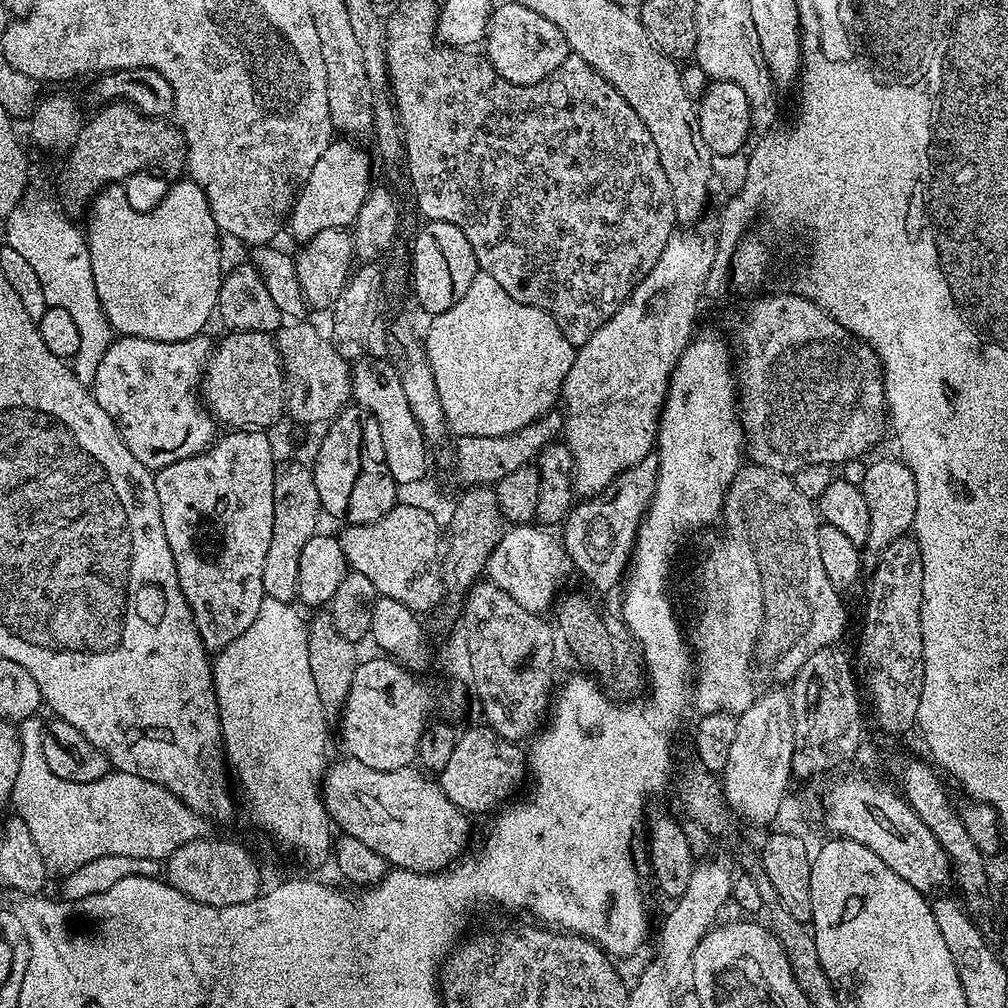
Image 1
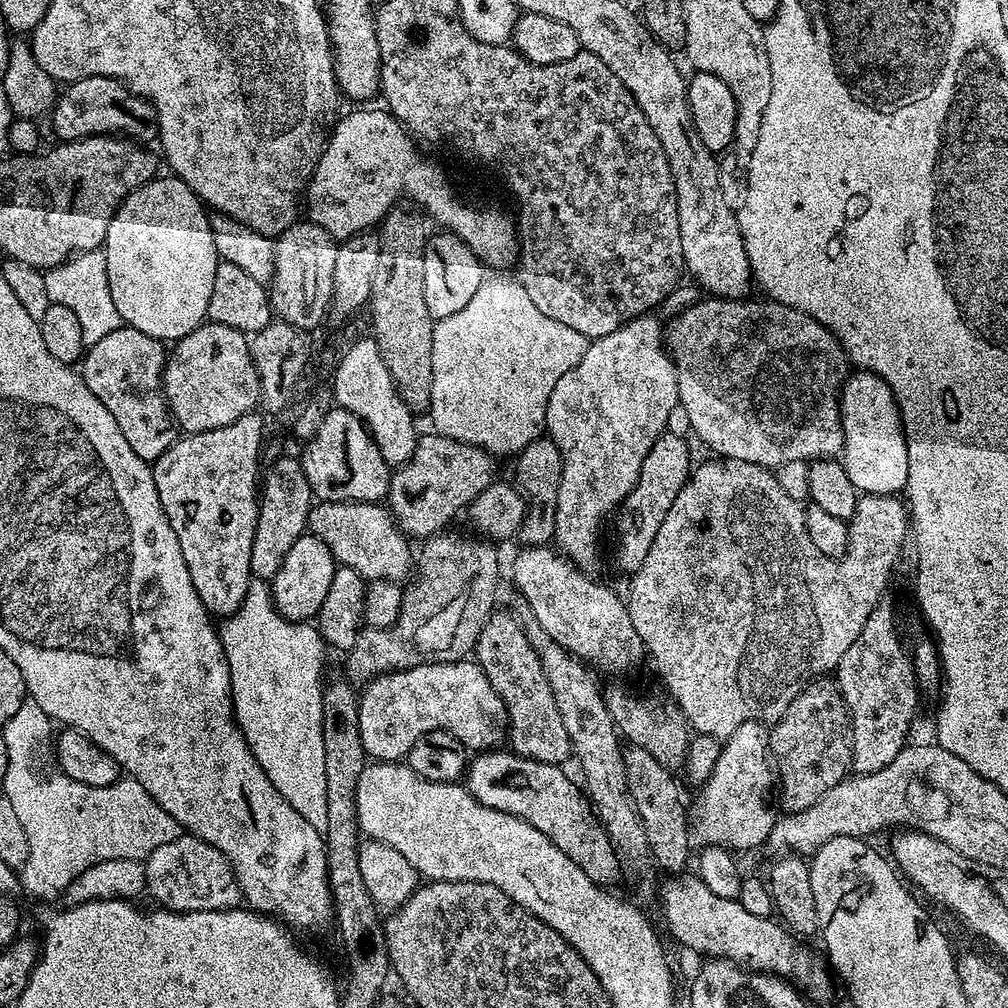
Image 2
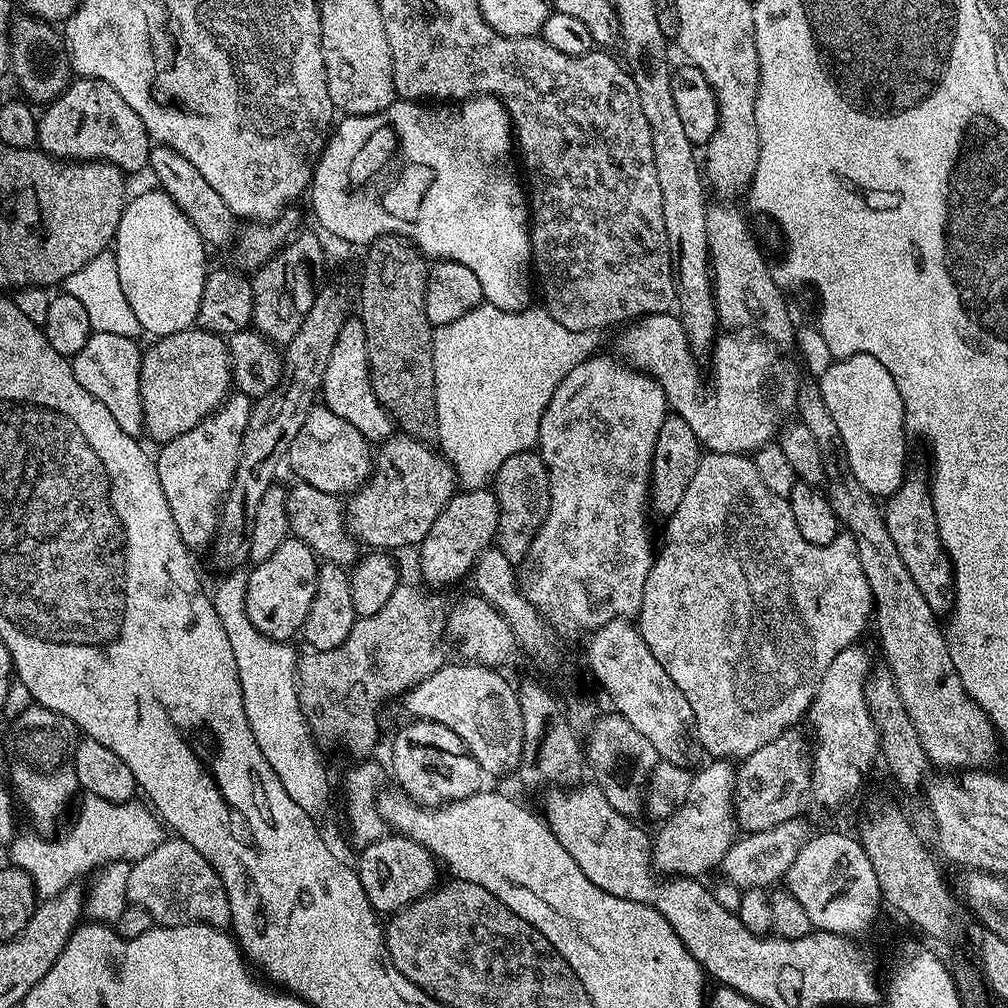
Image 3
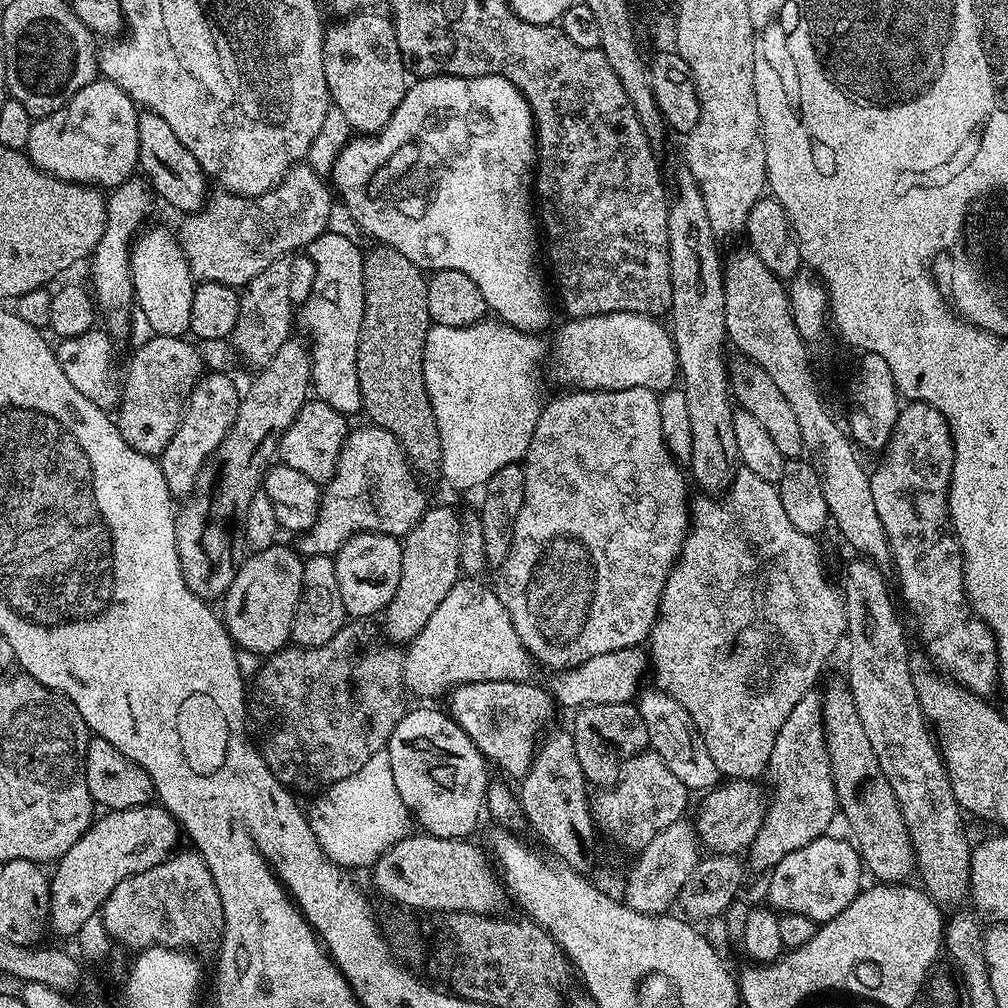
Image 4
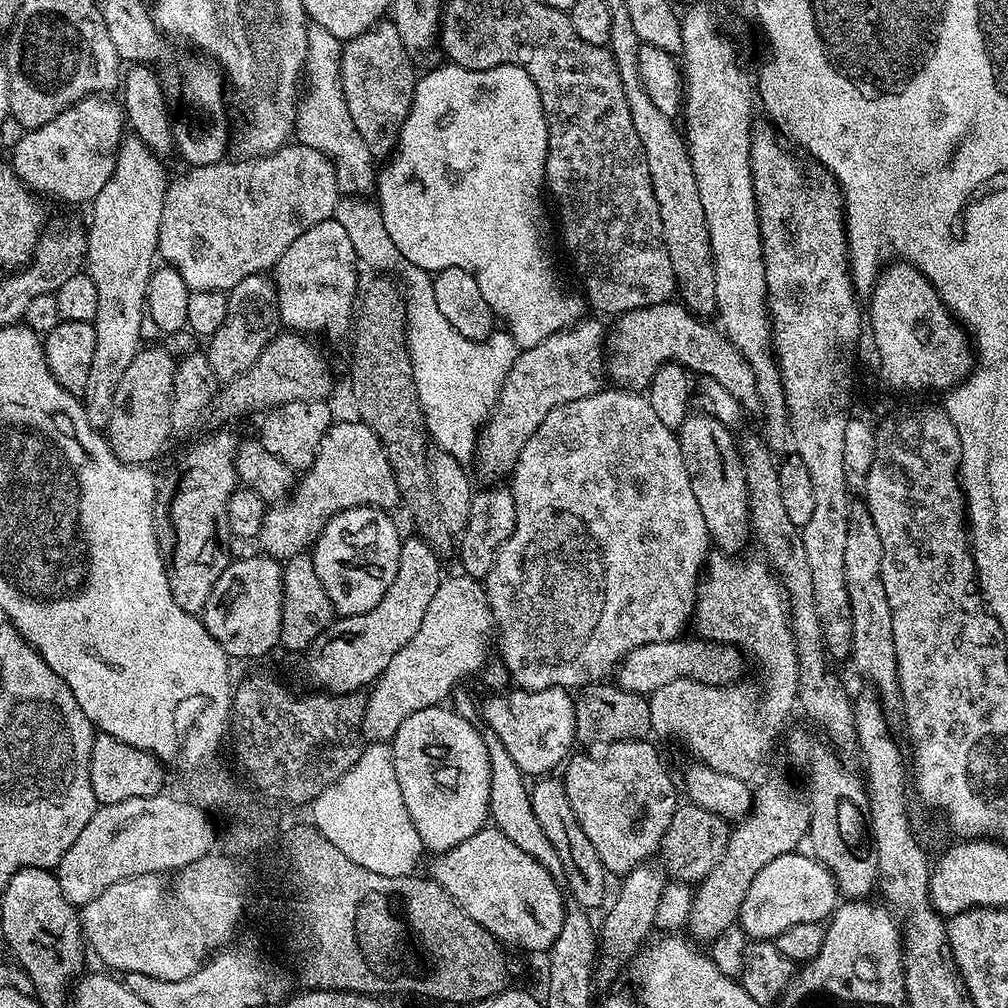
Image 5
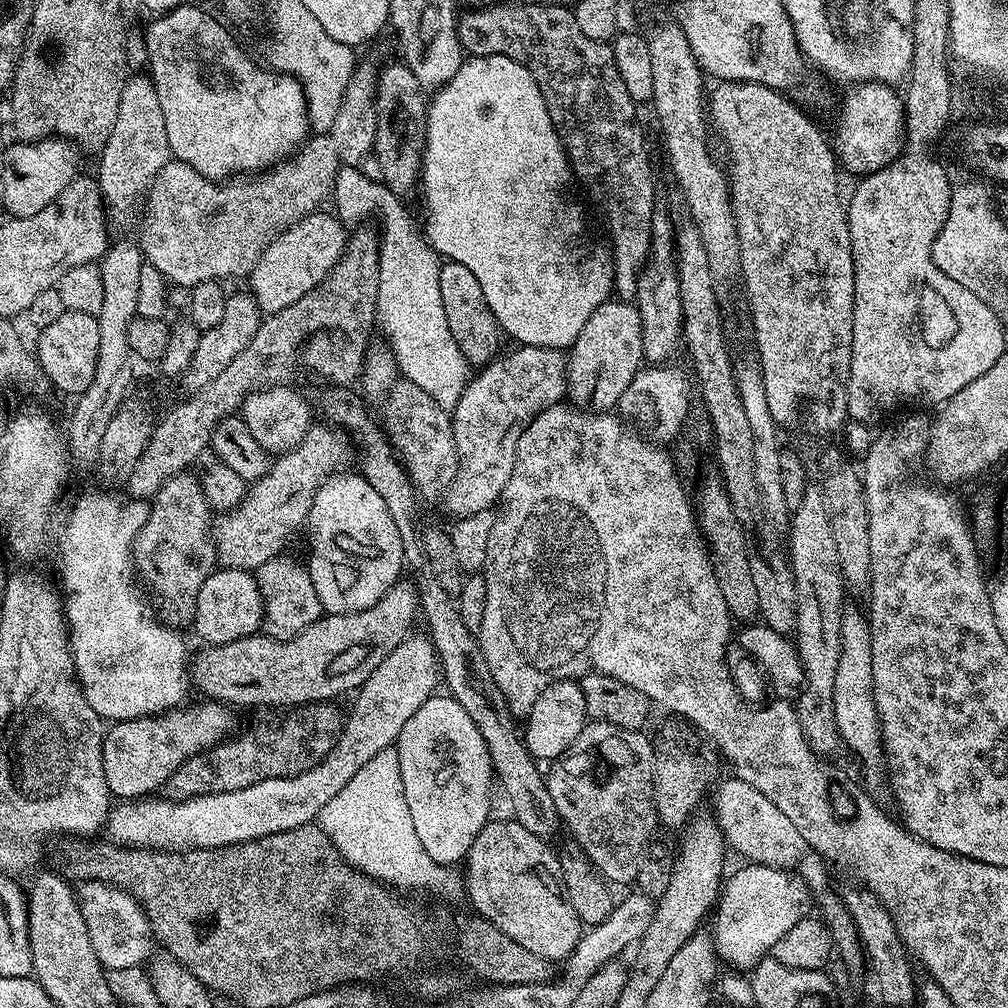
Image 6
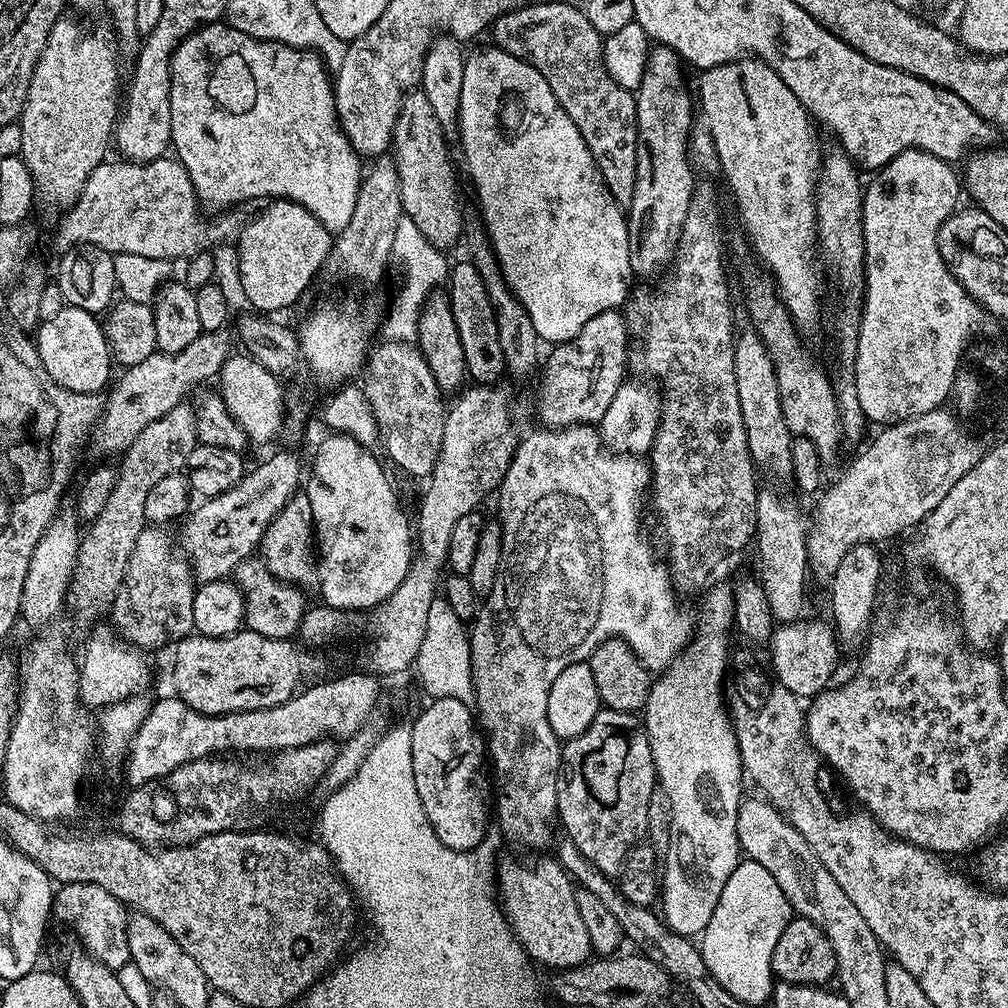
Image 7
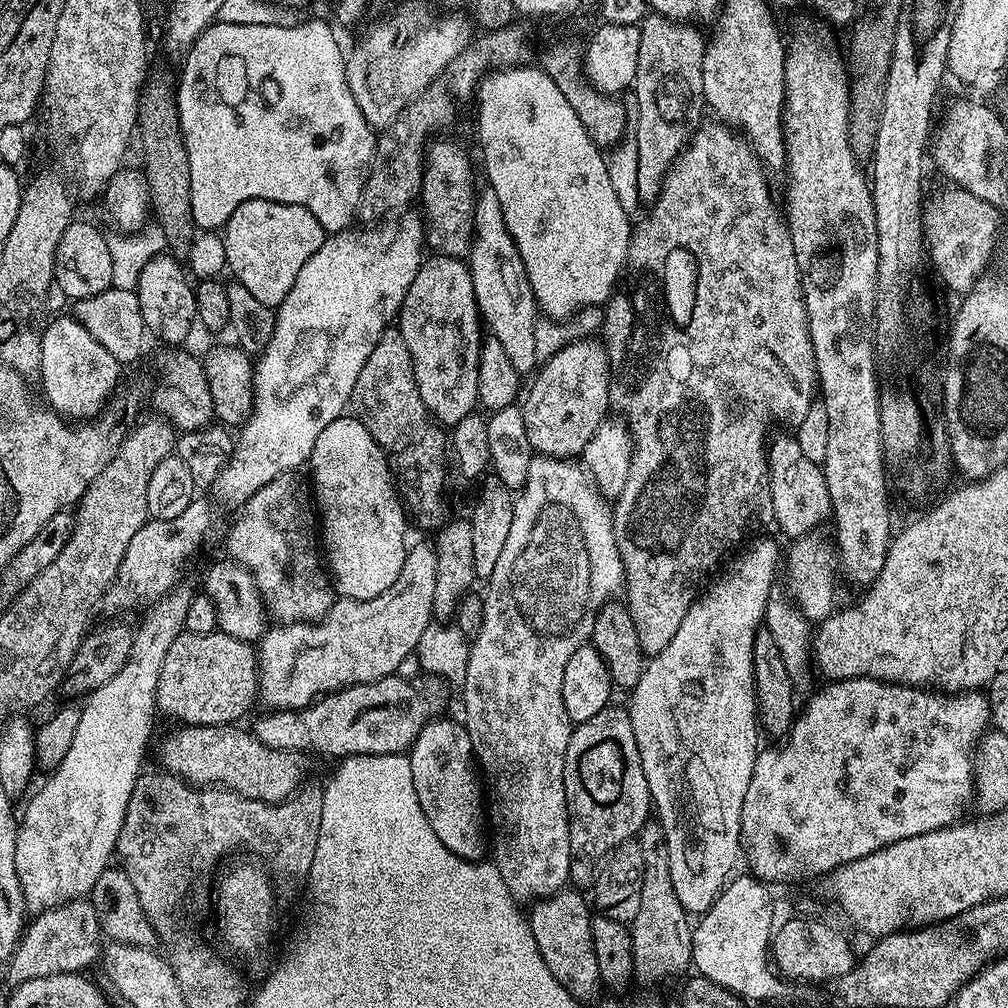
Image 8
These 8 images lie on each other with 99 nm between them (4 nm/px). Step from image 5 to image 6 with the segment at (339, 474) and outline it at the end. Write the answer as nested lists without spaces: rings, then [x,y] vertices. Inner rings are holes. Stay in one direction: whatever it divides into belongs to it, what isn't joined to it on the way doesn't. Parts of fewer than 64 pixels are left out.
[[[323,422],[313,423],[309,428],[306,438],[294,450],[277,455],[269,463],[268,472],[260,480],[255,481],[249,487],[248,493],[242,498],[242,502],[236,508],[232,508],[227,514],[215,517],[212,526],[212,540],[216,544],[216,558],[221,568],[241,568],[252,572],[262,566],[262,562],[270,562],[270,558],[281,555],[288,544],[288,539],[296,531],[303,529],[308,522],[310,506],[314,502],[314,494],[320,485],[333,475],[341,466],[354,456],[354,448],[348,445],[349,433],[339,426]]]

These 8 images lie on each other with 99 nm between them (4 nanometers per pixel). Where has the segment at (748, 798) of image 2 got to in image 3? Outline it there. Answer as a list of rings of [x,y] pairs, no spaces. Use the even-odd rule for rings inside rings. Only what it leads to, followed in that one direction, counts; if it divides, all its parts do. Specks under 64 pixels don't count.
[[[716,758],[699,773],[693,775],[690,782],[690,791],[686,794],[686,802],[676,808],[675,814],[668,817],[659,825],[660,833],[655,833],[652,845],[652,863],[657,873],[665,877],[691,876],[704,878],[704,875],[721,865],[723,856],[738,839],[738,825],[734,811],[734,785],[736,783],[737,769],[728,765],[727,759]]]

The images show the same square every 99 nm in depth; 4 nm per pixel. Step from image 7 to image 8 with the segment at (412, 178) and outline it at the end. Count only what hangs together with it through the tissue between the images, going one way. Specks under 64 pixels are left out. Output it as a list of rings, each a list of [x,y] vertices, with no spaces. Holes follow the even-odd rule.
[[[433,139],[424,153],[424,177],[418,197],[424,221],[424,239],[433,253],[464,258],[472,241],[472,219],[478,188],[476,184],[472,185],[472,164],[460,153],[459,146],[440,139]]]

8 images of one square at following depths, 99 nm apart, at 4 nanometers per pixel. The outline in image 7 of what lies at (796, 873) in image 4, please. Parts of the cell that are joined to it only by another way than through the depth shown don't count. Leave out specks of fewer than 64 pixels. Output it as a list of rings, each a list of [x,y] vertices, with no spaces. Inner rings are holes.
[[[747,858],[736,865],[734,874],[726,878],[718,906],[710,914],[703,932],[698,937],[698,947],[710,974],[738,1002],[749,1005],[767,1005],[772,999],[774,977],[772,974],[772,955],[774,941],[782,938],[782,930],[794,919],[794,913],[782,886],[774,882],[774,874],[766,866]]]

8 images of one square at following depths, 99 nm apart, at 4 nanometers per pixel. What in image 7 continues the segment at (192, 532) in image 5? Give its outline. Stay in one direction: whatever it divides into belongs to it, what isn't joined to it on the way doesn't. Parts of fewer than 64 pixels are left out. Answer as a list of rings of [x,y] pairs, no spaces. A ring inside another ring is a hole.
[[[146,526],[142,534],[138,534],[138,542],[134,542],[134,550],[130,550],[130,562],[126,562],[120,589],[110,609],[111,627],[120,639],[133,648],[149,650],[160,648],[163,644],[172,646],[177,640],[184,640],[194,632],[194,594],[197,585],[194,583],[192,565],[182,555],[173,533],[171,536],[168,530],[164,526]]]

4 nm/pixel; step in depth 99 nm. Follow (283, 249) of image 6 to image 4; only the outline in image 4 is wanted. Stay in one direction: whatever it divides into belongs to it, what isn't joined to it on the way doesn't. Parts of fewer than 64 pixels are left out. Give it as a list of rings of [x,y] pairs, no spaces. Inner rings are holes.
[[[325,230],[321,236],[315,236],[308,243],[306,254],[314,262],[316,273],[312,292],[299,305],[298,324],[308,331],[307,339],[310,341],[312,354],[310,388],[315,399],[326,402],[326,406],[345,414],[359,413],[362,408],[362,394],[358,386],[358,342],[364,313],[364,252],[350,237],[332,231]]]

